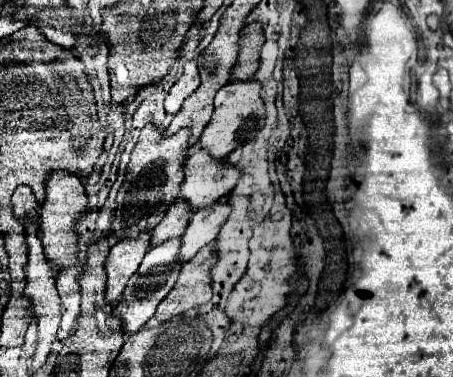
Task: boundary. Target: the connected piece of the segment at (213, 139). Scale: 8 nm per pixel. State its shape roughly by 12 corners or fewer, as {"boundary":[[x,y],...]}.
{"boundary":[[256,79],[216,93],[200,145],[228,157],[264,127]]}

